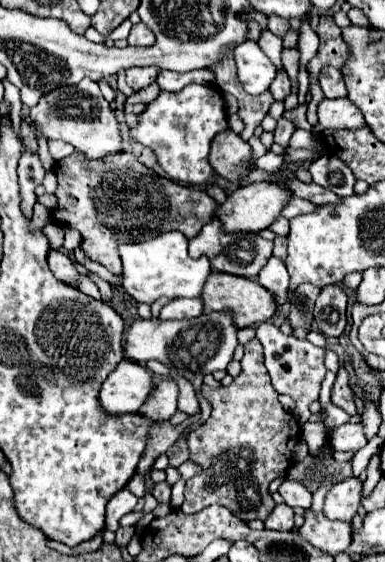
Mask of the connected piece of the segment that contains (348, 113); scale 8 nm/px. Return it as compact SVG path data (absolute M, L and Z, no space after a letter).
M322 99L318 105L318 123L312 127L312 133L322 133L324 129L358 129L364 125L362 113L350 99Z

